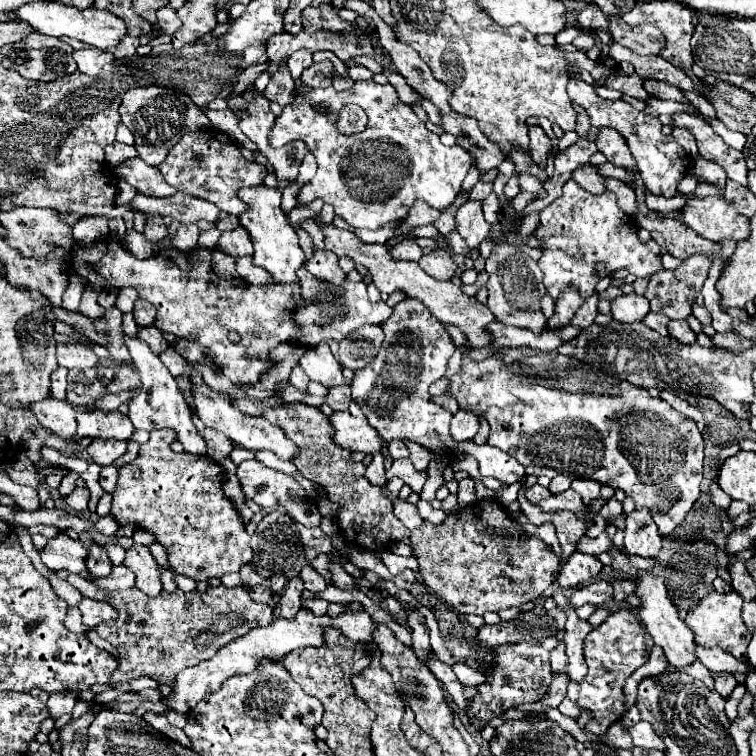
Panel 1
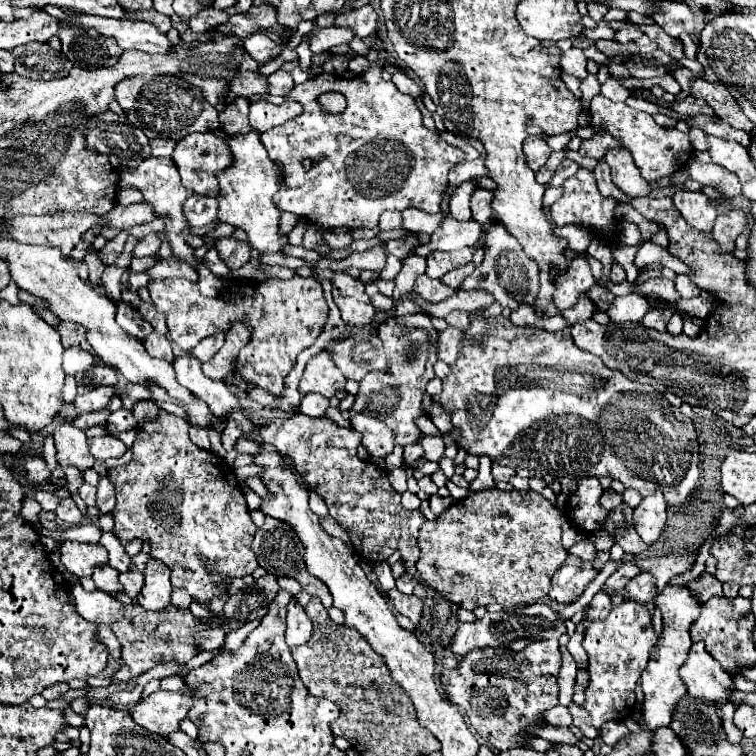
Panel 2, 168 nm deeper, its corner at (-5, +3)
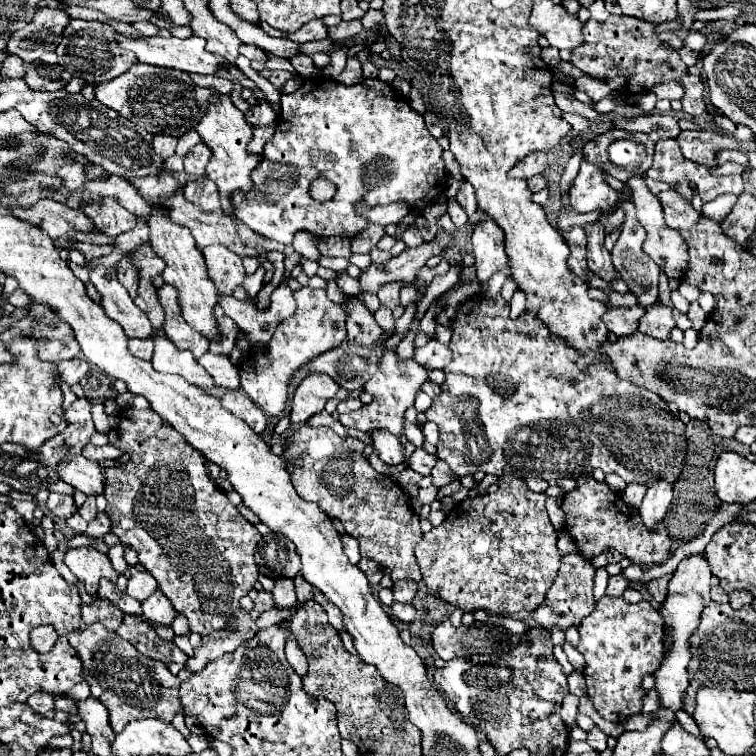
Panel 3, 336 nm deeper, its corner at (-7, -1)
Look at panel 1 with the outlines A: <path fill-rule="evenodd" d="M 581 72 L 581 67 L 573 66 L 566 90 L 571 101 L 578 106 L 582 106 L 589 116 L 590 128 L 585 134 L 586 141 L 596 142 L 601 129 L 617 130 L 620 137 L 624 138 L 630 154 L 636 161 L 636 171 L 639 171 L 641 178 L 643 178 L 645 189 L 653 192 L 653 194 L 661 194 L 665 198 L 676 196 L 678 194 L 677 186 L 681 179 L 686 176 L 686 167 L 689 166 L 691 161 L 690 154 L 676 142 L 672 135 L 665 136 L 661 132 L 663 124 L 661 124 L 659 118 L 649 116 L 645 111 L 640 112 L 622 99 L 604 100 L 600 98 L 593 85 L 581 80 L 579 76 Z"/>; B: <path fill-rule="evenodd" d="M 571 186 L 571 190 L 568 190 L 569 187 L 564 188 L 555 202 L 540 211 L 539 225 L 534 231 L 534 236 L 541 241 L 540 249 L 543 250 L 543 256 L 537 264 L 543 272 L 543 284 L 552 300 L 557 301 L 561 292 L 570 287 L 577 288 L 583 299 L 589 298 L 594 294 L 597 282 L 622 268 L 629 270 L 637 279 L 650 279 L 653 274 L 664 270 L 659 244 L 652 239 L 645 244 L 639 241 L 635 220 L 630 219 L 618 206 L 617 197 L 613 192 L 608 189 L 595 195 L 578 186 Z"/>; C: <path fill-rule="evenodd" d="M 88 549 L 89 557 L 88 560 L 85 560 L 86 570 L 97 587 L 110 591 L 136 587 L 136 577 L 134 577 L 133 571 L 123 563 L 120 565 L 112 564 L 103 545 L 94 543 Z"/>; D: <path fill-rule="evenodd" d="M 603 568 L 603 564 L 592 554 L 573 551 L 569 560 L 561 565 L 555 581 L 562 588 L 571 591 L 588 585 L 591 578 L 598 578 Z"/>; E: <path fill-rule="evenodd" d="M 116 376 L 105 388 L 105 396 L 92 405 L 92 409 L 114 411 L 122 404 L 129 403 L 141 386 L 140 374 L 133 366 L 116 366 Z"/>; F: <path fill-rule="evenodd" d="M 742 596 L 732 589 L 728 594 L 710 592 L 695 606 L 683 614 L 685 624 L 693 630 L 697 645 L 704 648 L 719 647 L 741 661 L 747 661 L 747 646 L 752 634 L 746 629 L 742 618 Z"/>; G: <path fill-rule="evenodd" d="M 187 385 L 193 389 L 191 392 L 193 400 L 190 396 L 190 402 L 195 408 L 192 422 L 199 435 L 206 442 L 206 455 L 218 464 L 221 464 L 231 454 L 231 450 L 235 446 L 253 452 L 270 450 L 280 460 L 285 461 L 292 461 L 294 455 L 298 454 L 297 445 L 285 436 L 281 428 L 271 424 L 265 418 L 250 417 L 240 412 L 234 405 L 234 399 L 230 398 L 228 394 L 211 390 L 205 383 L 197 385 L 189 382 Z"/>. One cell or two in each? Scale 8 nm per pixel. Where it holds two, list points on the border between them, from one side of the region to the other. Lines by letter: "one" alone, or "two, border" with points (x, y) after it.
A: one
B: one
C: two, border (114, 565), (107, 576), (92, 579)
D: one
E: two, border (134, 392), (131, 389), (126, 389), (117, 393), (106, 393)
F: one
G: two, border (195, 411), (196, 415), (206, 425), (221, 431), (235, 445)

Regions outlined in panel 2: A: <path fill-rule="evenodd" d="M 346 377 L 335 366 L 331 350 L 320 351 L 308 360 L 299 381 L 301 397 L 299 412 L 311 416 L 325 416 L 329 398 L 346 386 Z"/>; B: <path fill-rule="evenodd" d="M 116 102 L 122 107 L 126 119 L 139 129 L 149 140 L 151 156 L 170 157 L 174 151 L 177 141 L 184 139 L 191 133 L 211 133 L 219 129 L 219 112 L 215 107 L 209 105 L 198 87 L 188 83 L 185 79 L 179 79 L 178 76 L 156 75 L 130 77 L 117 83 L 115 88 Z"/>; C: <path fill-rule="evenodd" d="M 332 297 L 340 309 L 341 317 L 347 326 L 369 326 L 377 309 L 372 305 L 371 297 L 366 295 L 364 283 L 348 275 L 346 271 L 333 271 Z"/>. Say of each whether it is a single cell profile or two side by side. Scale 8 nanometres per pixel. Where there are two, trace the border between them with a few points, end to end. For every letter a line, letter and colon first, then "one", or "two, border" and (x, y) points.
A: two, border (302, 395), (306, 392), (314, 391), (328, 398)
B: two, border (149, 140), (160, 136), (172, 138), (176, 142)
C: one

